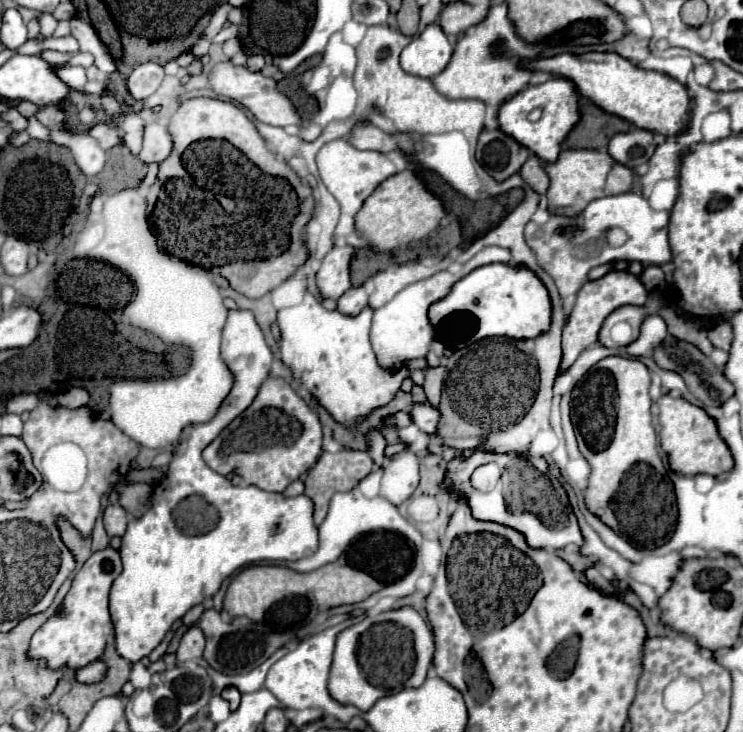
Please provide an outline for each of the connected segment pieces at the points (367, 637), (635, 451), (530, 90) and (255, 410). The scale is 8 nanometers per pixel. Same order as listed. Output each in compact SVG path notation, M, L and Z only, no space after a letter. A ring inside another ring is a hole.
M403 607L369 615L339 633L329 675L329 693L341 703L353 703L361 711L369 711L377 699L407 685L407 679L415 679L415 687L419 687L425 681L429 661L433 661L433 651L433 633L415 609Z
M607 357L575 385L571 409L579 451L591 465L585 505L635 547L663 545L665 537L671 539L677 523L673 485L657 455L657 433L651 425L649 383L651 373L641 361ZM603 441L609 441L605 449Z
M549 79L535 87L525 87L511 99L503 101L499 105L499 129L505 135L511 135L517 143L523 143L531 153L535 153L545 163L557 161L561 143L567 137L567 133L573 129L573 125L579 121L579 105L577 105L577 91L575 85L569 79ZM539 109L541 117L537 121L529 121L529 111Z
M267 377L255 401L239 415L205 451L203 459L221 475L235 471L265 491L285 491L285 487L303 477L321 455L321 421L317 413L295 393L283 377Z

